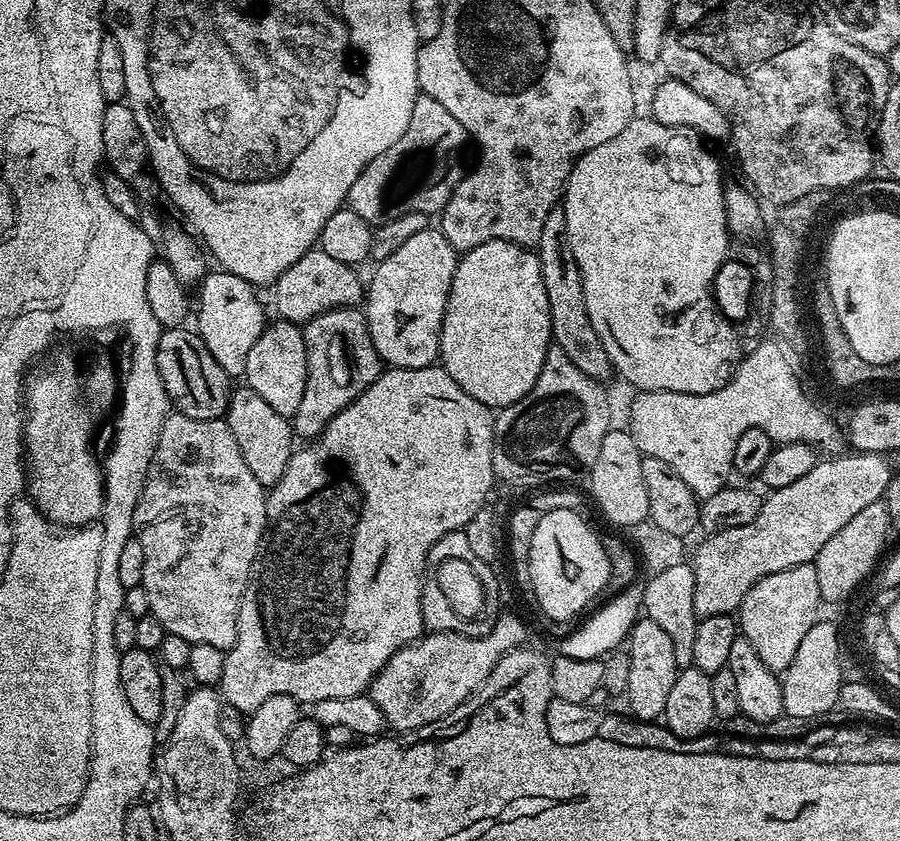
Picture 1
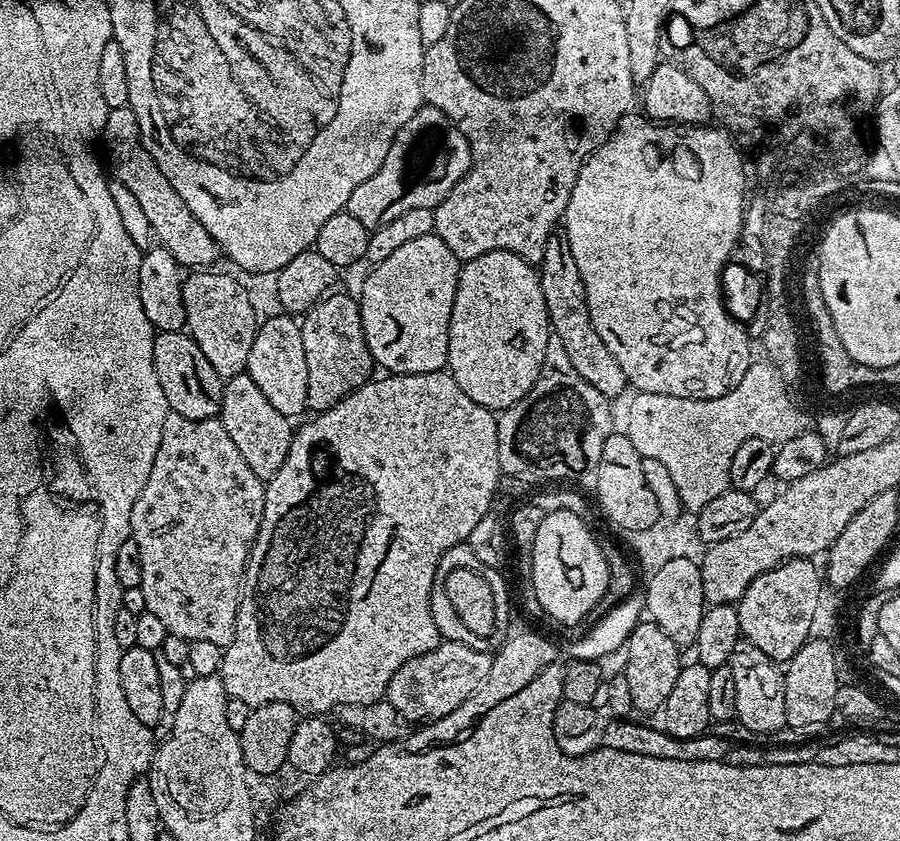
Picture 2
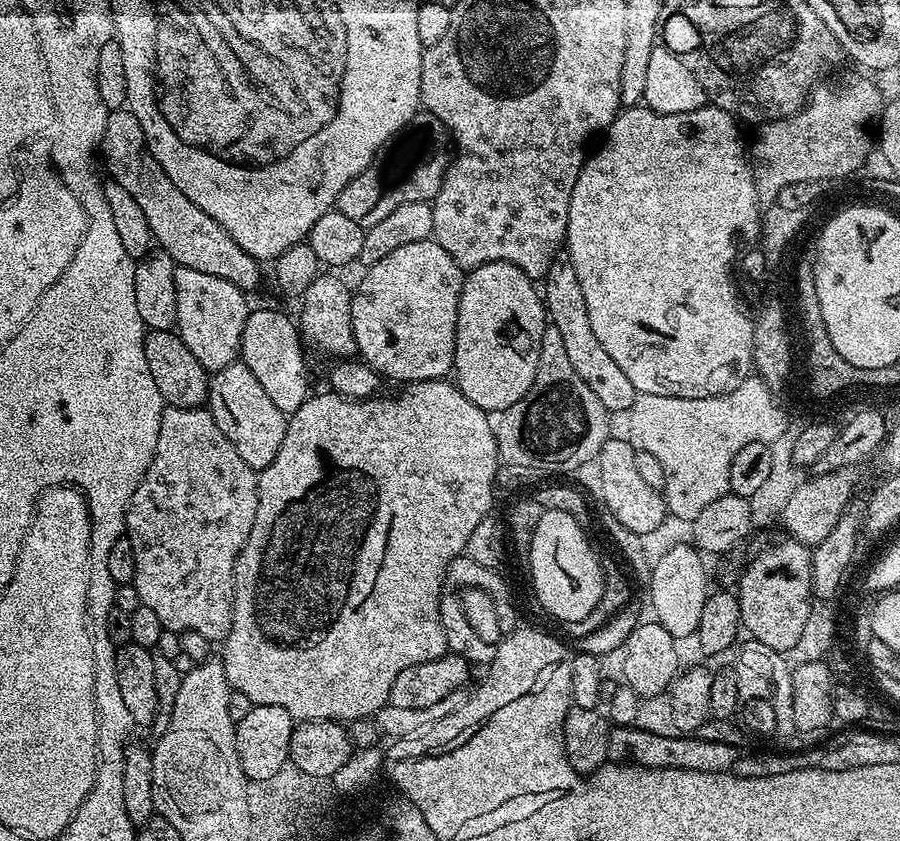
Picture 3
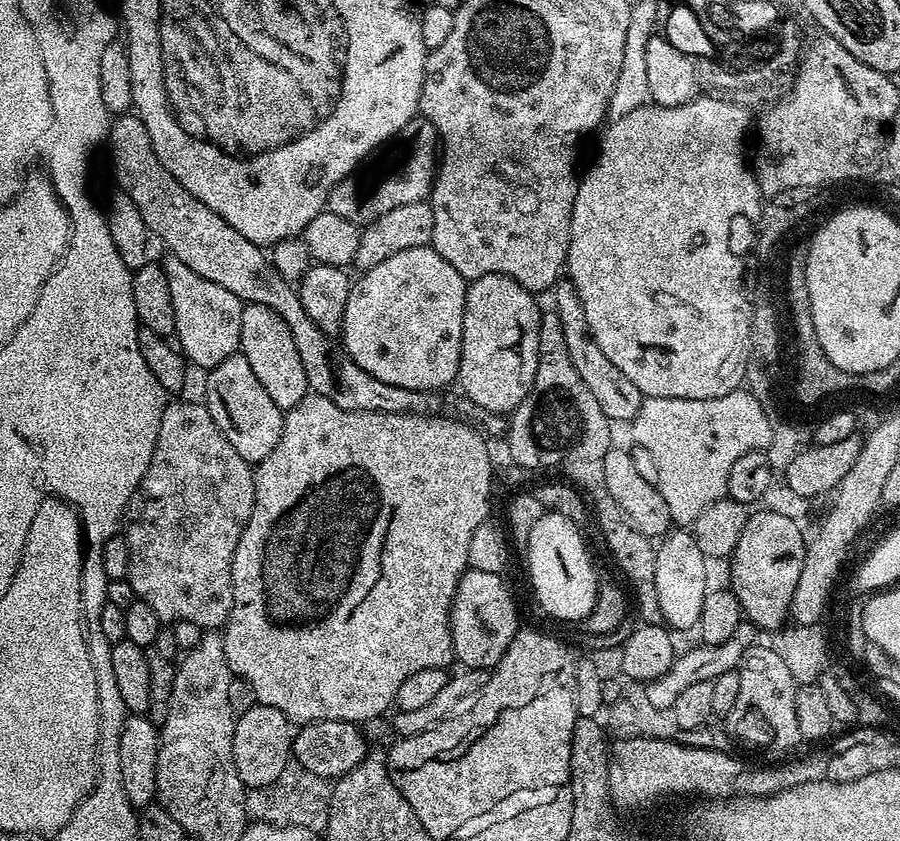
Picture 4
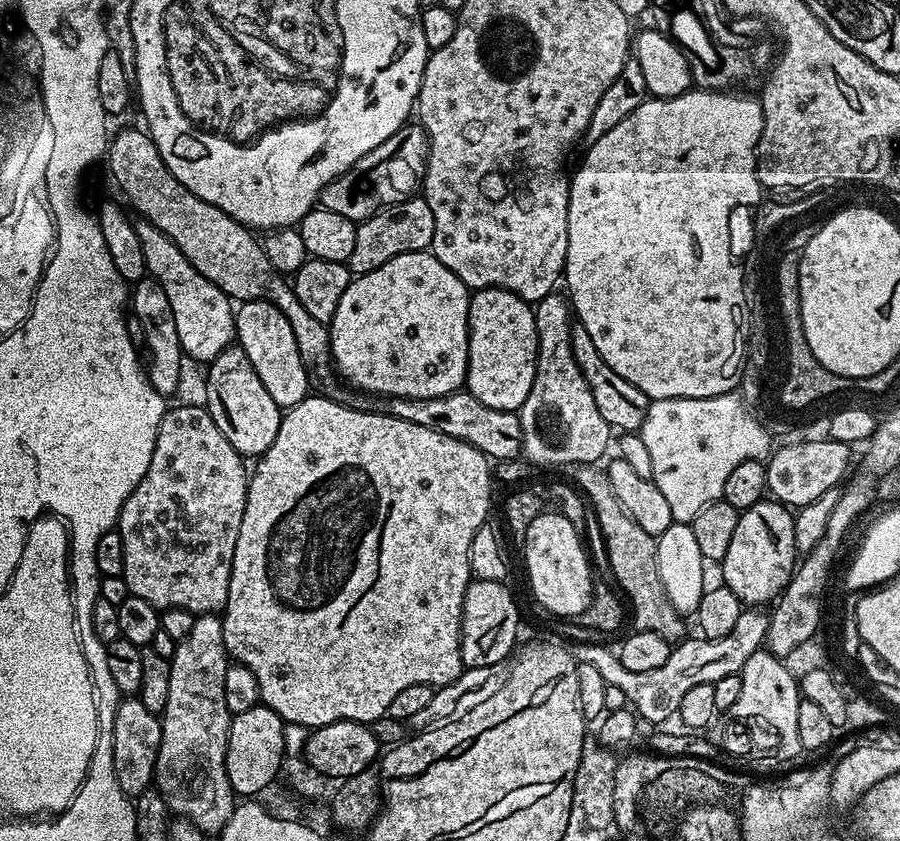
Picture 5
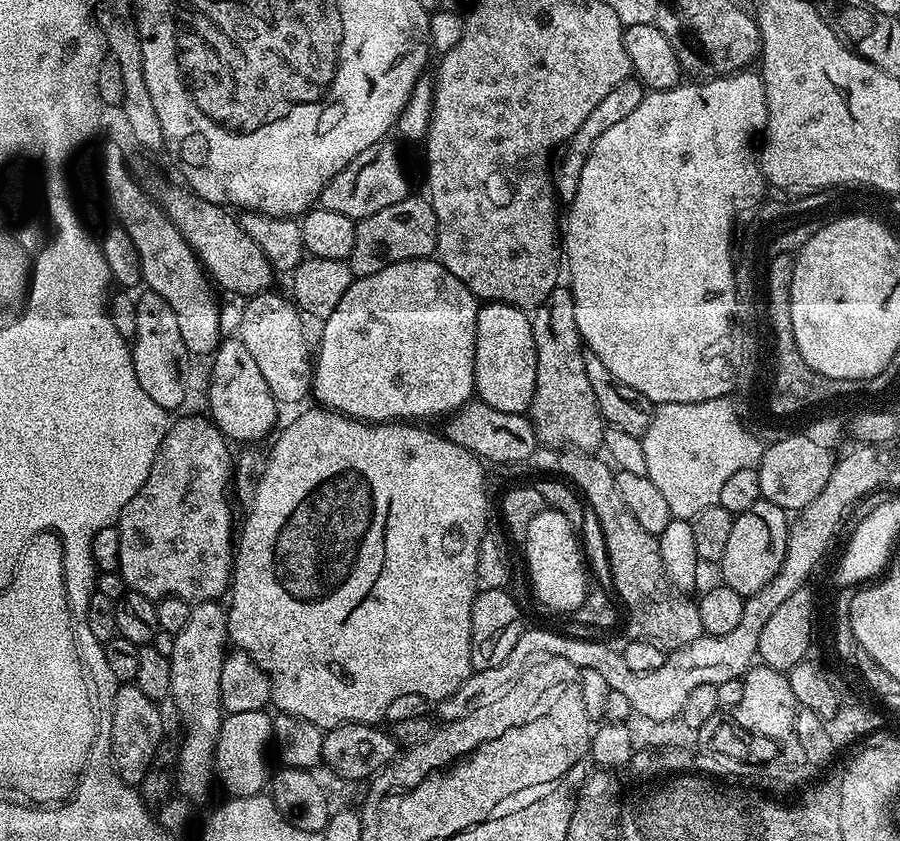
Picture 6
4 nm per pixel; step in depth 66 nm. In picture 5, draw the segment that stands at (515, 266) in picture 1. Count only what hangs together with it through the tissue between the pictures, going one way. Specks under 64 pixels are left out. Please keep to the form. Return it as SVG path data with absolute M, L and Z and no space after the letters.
M477 288L471 293L468 301L468 378L466 381L466 391L471 396L478 398L482 406L519 413L522 402L526 402L526 394L530 394L530 386L534 386L537 354L536 313L529 301L518 298L518 294L505 288Z

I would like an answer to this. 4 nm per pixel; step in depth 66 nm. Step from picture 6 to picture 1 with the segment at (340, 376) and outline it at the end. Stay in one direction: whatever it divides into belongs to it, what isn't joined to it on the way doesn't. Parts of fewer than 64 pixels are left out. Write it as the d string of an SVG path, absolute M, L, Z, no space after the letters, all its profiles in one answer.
M439 227L422 229L414 238L409 238L390 258L375 265L376 273L366 284L366 319L374 350L378 350L381 361L393 368L430 368L437 363L440 354L440 331L444 321L446 302L454 278L458 253L446 242Z

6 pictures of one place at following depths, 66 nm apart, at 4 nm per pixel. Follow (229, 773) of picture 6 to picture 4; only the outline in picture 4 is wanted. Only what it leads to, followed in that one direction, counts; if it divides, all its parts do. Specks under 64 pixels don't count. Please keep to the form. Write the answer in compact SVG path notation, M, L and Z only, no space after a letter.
M255 703L250 710L239 713L235 717L236 729L232 739L232 757L238 770L238 778L244 783L245 789L270 786L282 770L290 762L292 754L293 725L287 716L274 706Z

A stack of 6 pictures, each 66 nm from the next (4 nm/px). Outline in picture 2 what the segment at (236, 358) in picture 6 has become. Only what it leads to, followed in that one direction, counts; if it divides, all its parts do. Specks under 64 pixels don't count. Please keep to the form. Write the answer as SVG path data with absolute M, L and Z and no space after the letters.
M247 371L225 379L218 419L222 426L226 426L242 458L246 458L246 466L250 466L250 470L254 470L260 480L267 482L274 474L278 474L290 450L294 424L289 417L278 414L278 410L270 406L270 401L262 394L262 390L258 390L254 378L250 378Z

